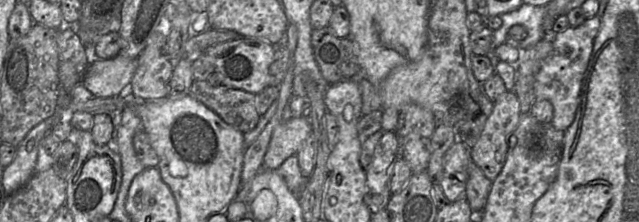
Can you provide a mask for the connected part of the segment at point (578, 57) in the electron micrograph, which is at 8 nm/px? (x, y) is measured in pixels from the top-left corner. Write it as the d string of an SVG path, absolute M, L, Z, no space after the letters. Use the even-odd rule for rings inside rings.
M597 16L586 19L580 26L569 26L563 32L553 35L553 50L541 63L533 83L534 100L548 100L553 106L552 125L566 131L573 123L581 103L581 87L594 47L594 41L601 27Z

